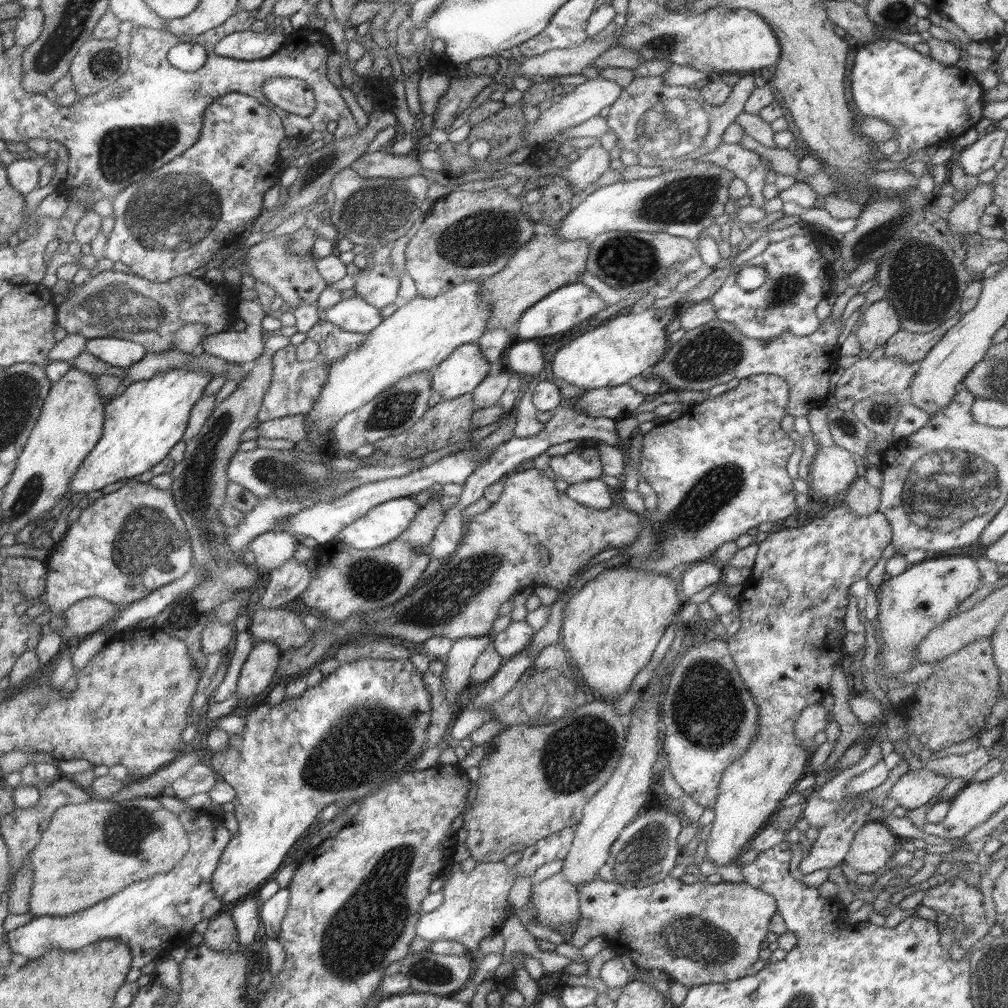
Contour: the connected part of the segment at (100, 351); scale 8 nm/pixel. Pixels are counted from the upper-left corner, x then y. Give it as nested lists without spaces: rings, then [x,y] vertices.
[[[113,337],[87,339],[85,351],[111,366],[121,368],[131,366],[146,353],[142,344]]]

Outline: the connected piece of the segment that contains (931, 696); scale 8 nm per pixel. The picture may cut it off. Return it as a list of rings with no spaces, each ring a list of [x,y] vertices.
[[[988,638],[975,640],[933,665],[933,673],[925,680],[919,681],[914,687],[913,694],[897,709],[904,715],[904,738],[915,736],[919,744],[927,748],[931,754],[976,735],[989,716],[991,706],[999,700],[1000,690],[998,684],[1000,673],[995,667]]]

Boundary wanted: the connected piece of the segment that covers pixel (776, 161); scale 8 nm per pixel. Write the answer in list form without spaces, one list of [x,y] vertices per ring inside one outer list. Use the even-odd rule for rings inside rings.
[[[746,135],[741,138],[738,144],[742,148],[759,154],[759,157],[763,160],[769,160],[773,164],[775,172],[788,175],[794,180],[798,176],[798,156],[792,150],[778,150],[776,147],[764,148],[761,144],[758,144]]]

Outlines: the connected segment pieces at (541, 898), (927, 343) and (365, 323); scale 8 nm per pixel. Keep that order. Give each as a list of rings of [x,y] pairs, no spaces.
[[[561,872],[551,874],[531,886],[530,898],[537,922],[545,927],[573,926],[580,919],[578,890]]]
[[[957,311],[951,318],[947,318],[937,328],[925,334],[909,333],[899,329],[886,340],[884,356],[887,358],[893,356],[893,358],[901,358],[903,362],[917,364],[945,334],[945,331],[949,330],[962,316],[963,314]]]
[[[358,296],[343,298],[335,305],[323,309],[319,315],[323,320],[350,333],[368,333],[383,319],[379,309]]]

